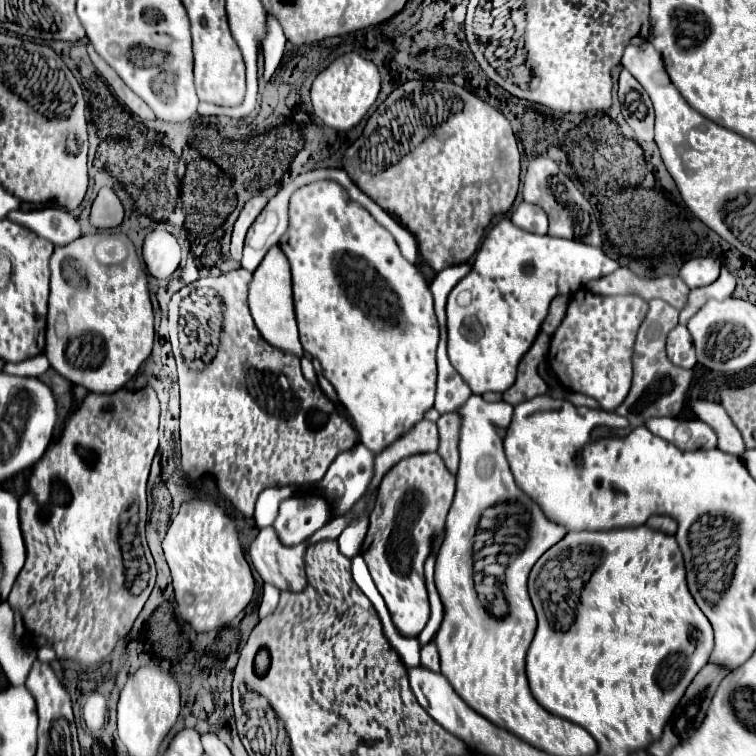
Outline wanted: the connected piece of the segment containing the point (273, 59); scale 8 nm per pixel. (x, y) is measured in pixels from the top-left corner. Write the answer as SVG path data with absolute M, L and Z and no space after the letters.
M269 15L269 35L263 41L263 57L265 57L263 77L265 77L265 81L269 81L271 75L275 73L275 69L279 67L283 51L285 51L285 43L287 43L287 39L283 35L281 25Z

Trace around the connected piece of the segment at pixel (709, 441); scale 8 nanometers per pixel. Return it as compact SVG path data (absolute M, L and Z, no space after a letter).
M651 417L647 429L653 435L677 445L679 449L711 449L717 447L717 433L699 419L673 419L673 417Z

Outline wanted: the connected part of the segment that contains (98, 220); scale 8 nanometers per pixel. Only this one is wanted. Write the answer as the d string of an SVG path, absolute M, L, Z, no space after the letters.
M103 187L93 201L89 219L91 219L91 225L97 229L111 229L111 227L121 225L123 205L121 205L119 197L111 189Z

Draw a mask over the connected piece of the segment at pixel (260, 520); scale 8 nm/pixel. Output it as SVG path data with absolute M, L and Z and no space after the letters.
M267 487L255 507L255 523L259 529L269 527L275 523L275 517L279 515L279 505L285 499L285 487Z

